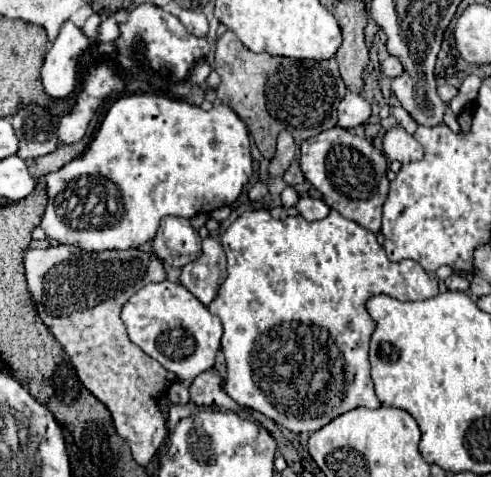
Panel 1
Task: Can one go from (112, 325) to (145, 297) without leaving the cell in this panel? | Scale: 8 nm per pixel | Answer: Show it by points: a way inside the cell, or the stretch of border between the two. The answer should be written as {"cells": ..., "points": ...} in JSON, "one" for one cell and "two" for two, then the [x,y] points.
{"cells":"two","points":[[166,280],[162,283],[149,283],[145,287],[141,287],[127,301],[127,304],[121,311],[121,319],[125,322],[129,339],[144,351]]}

